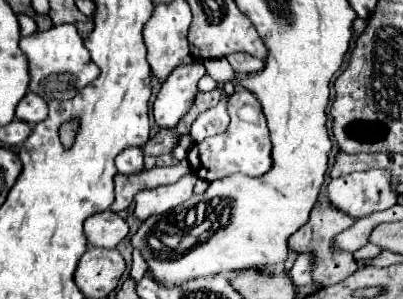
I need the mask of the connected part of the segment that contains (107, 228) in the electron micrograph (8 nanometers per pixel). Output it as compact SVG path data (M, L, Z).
M104 211L84 221L84 233L94 247L114 249L128 235L128 223L114 211Z

